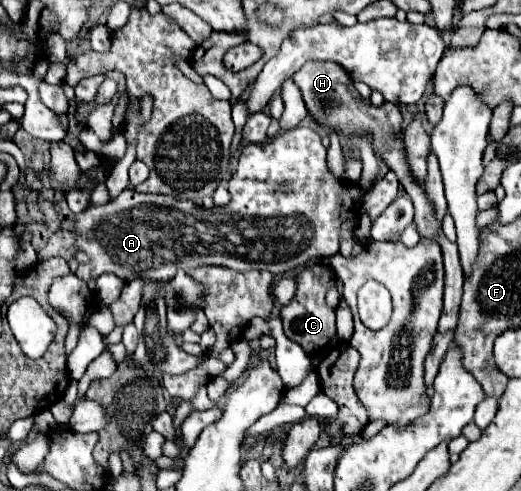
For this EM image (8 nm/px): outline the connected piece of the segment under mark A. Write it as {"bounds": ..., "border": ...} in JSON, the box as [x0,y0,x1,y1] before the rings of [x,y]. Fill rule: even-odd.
{"bounds":[74,126,358,282],"border":[[[298,126],[298,128],[292,128],[288,132],[284,132],[282,136],[276,136],[272,140],[266,140],[266,142],[260,142],[260,144],[246,144],[240,152],[240,162],[238,162],[238,168],[236,172],[232,174],[230,182],[228,182],[228,192],[230,192],[230,202],[222,208],[210,208],[206,210],[204,206],[196,204],[196,202],[190,202],[190,200],[180,200],[180,198],[170,198],[170,196],[162,196],[162,194],[142,194],[142,192],[136,192],[136,190],[122,190],[120,196],[116,200],[110,200],[108,204],[104,206],[92,206],[84,212],[80,212],[76,216],[76,240],[78,240],[78,246],[80,250],[88,252],[88,256],[92,258],[90,264],[80,264],[74,274],[78,274],[78,278],[84,278],[84,282],[88,282],[90,278],[98,278],[100,274],[104,272],[112,272],[116,274],[118,278],[122,278],[124,282],[128,280],[134,280],[134,278],[152,278],[152,280],[170,280],[176,270],[194,270],[198,266],[226,266],[230,270],[238,270],[238,272],[250,272],[250,270],[268,270],[272,274],[284,274],[288,270],[296,270],[300,266],[306,266],[310,260],[314,258],[328,258],[328,256],[334,256],[338,254],[338,240],[340,240],[340,226],[344,222],[344,216],[340,214],[340,208],[342,208],[342,200],[346,198],[346,194],[358,194],[356,188],[348,188],[348,184],[336,180],[328,168],[326,168],[326,148],[322,146],[320,142],[320,136],[310,130],[310,128],[304,128],[304,126]]]}

